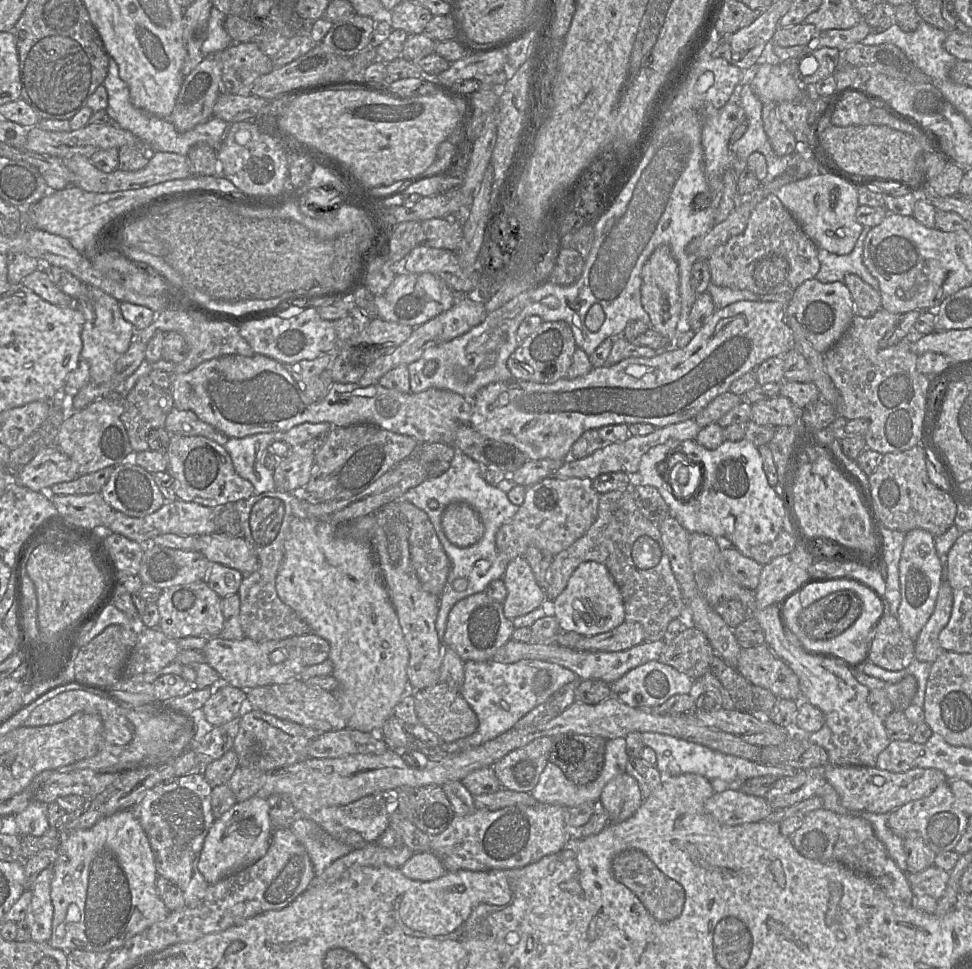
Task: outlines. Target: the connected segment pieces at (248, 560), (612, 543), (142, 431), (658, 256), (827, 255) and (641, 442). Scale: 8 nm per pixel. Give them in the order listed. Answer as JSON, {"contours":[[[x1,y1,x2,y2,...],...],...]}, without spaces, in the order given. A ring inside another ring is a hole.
{"contours":[[[217,531,196,537,200,543,200,552,210,563,234,568,240,571,243,577,257,570,258,557,242,535,232,536]],[[631,488,601,494,597,519,589,530,553,557,546,578,546,602,552,602,565,590,573,572,586,561,599,562,607,567,622,595,625,621,639,622,643,626,644,642,663,640,668,624,675,618,685,618,681,590,659,528,640,512]],[[154,369,139,378,133,389,124,397,124,412,120,416,134,453,149,449,147,435,152,429,164,428,168,414,174,408,172,375]],[[661,245,655,249,641,270,641,304,649,315,650,327,661,334,670,345,676,348,685,347,694,337,692,330,677,334,677,324,681,313,679,295,678,264,672,256,668,245]],[[864,226,854,249,849,254,836,255,825,249,818,249,820,270,816,279,821,283,843,282,846,274,855,274,880,291,878,280,869,272,863,263,864,241,871,227]],[[685,420,679,423,671,424,655,430,645,436,629,436,626,440,617,443,604,444,601,448,594,451,592,454,581,458,574,459,568,457,564,464,556,470,553,475,556,478,589,478,593,480,604,473,624,472,633,475,638,471,641,457,652,447,665,443,669,439,675,440,695,440,701,427,692,420]]]}

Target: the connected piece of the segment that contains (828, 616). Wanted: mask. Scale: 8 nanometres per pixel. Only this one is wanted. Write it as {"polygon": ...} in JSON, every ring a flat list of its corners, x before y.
{"polygon":[[852,590,830,593,803,608,798,623,813,640,828,640,847,630,861,615,863,603]]}

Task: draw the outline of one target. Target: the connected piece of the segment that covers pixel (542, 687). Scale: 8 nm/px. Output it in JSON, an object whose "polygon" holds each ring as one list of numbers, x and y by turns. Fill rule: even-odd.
{"polygon":[[520,660,515,663,465,661,464,682,460,693,475,712,478,729,472,735,438,747,458,753,479,746,510,730,528,712,544,703,565,684,578,679,571,670,542,660]]}

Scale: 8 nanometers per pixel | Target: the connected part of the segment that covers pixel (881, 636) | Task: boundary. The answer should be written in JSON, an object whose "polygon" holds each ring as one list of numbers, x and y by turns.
{"polygon":[[884,614,875,628,867,660,889,671,908,667,915,657,915,641,904,634,898,618]]}

